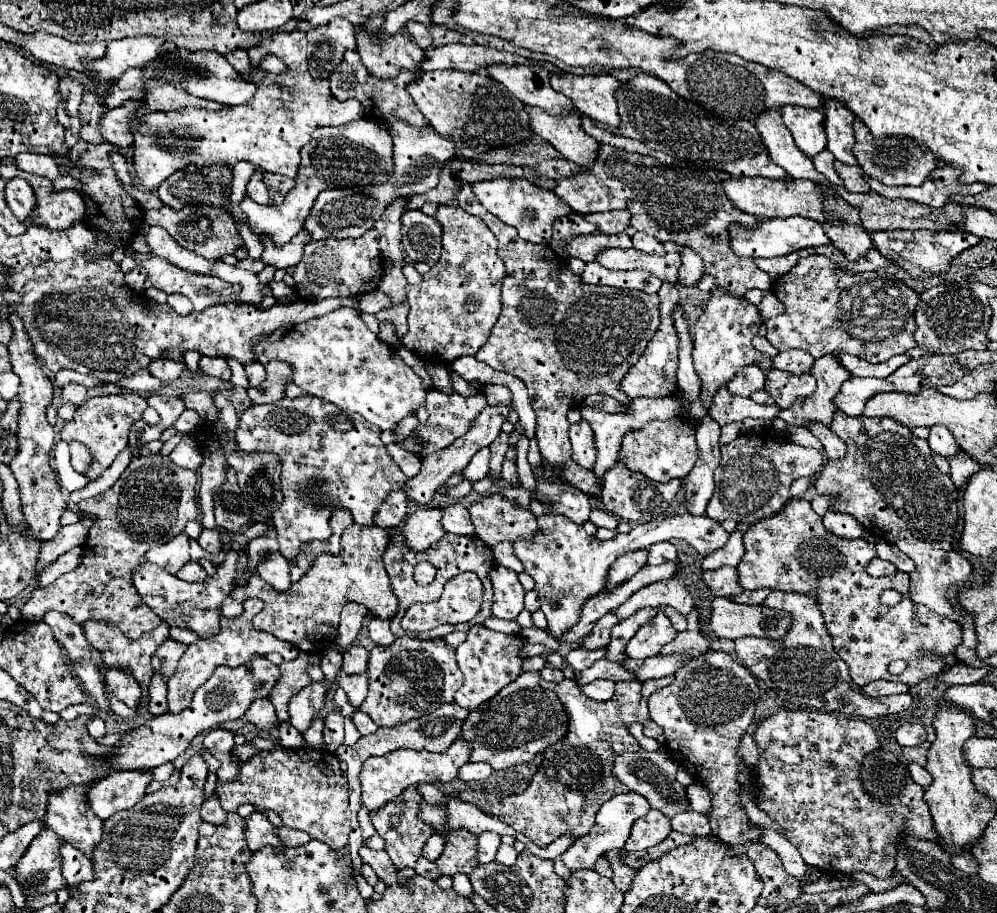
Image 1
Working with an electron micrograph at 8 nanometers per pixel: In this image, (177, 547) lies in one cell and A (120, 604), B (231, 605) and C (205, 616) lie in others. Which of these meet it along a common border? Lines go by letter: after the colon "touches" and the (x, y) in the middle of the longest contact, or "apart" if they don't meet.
A: touches (161, 544)
B: apart
C: touches (161, 567)

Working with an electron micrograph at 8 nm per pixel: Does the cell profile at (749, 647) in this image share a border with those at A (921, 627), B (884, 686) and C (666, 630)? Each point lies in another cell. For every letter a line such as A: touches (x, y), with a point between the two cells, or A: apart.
A: touches (826, 628)
B: touches (882, 695)
C: apart

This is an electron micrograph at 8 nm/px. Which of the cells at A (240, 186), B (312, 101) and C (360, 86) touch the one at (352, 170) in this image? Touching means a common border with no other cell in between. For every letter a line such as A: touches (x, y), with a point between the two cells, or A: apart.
A: touches (241, 207)
B: touches (311, 138)
C: touches (373, 119)

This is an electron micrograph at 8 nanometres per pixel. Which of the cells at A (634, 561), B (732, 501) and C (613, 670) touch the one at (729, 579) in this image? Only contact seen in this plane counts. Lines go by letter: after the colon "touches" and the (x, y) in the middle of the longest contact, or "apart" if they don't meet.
A: apart
B: apart
C: apart

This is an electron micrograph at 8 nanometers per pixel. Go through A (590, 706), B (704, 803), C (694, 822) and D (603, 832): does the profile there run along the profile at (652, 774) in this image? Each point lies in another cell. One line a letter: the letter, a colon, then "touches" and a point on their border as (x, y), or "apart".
A: touches (611, 766)
B: touches (687, 799)
C: touches (679, 812)
D: touches (642, 795)

